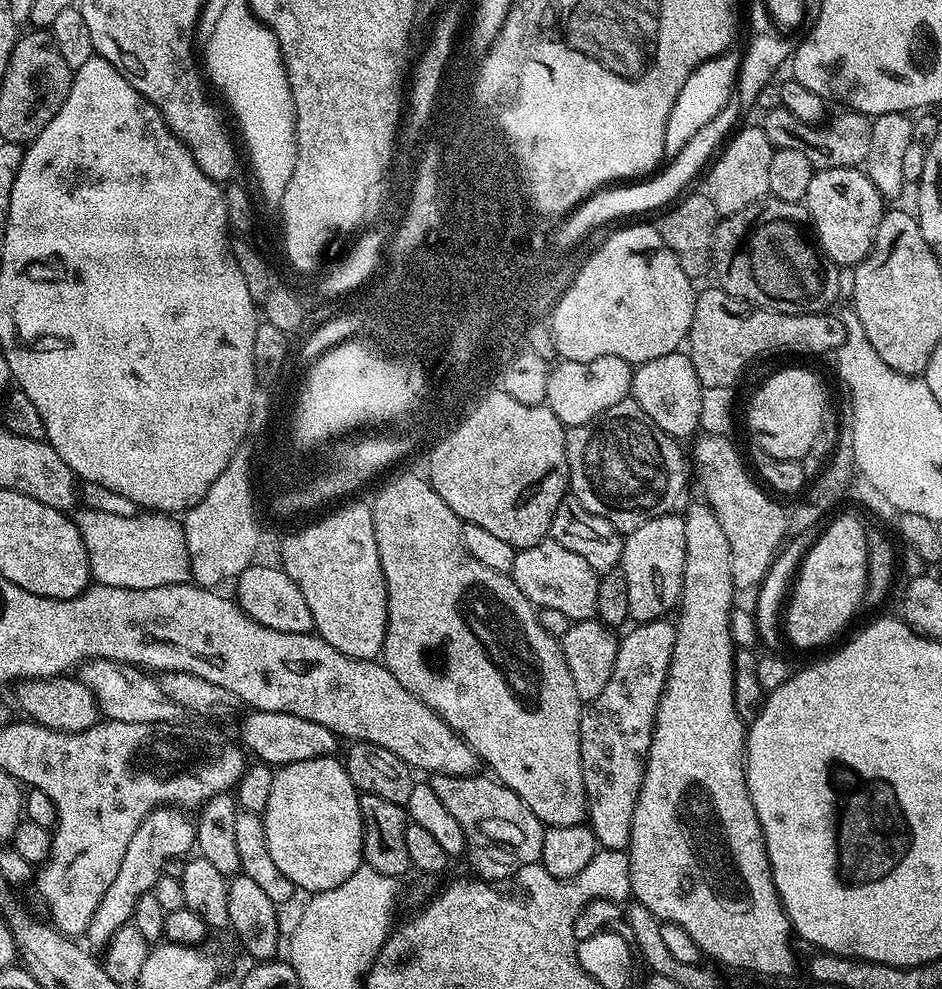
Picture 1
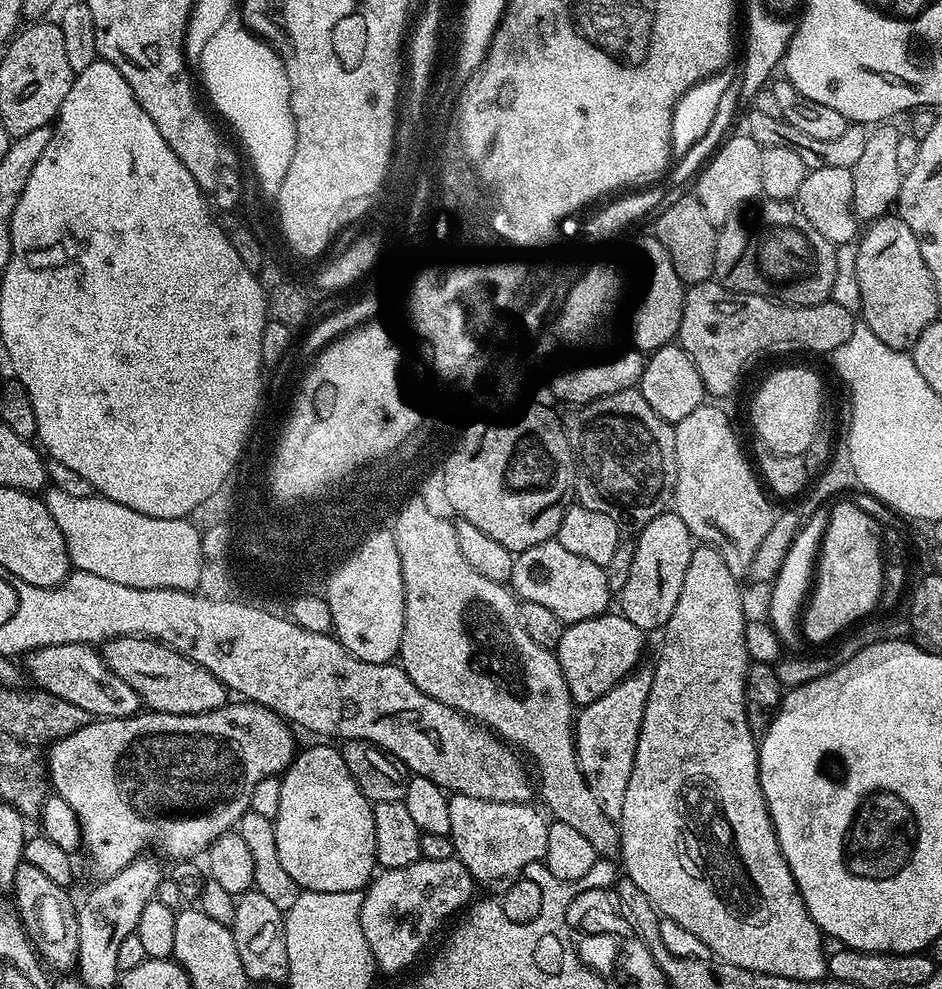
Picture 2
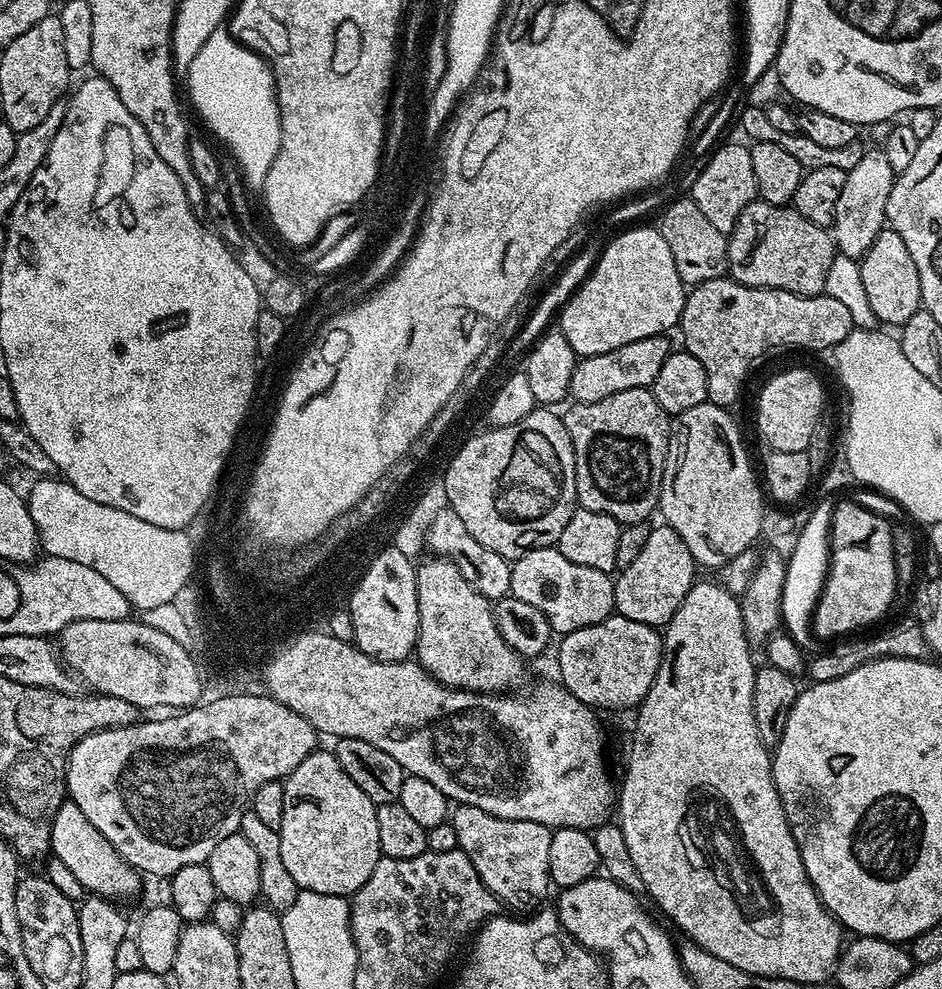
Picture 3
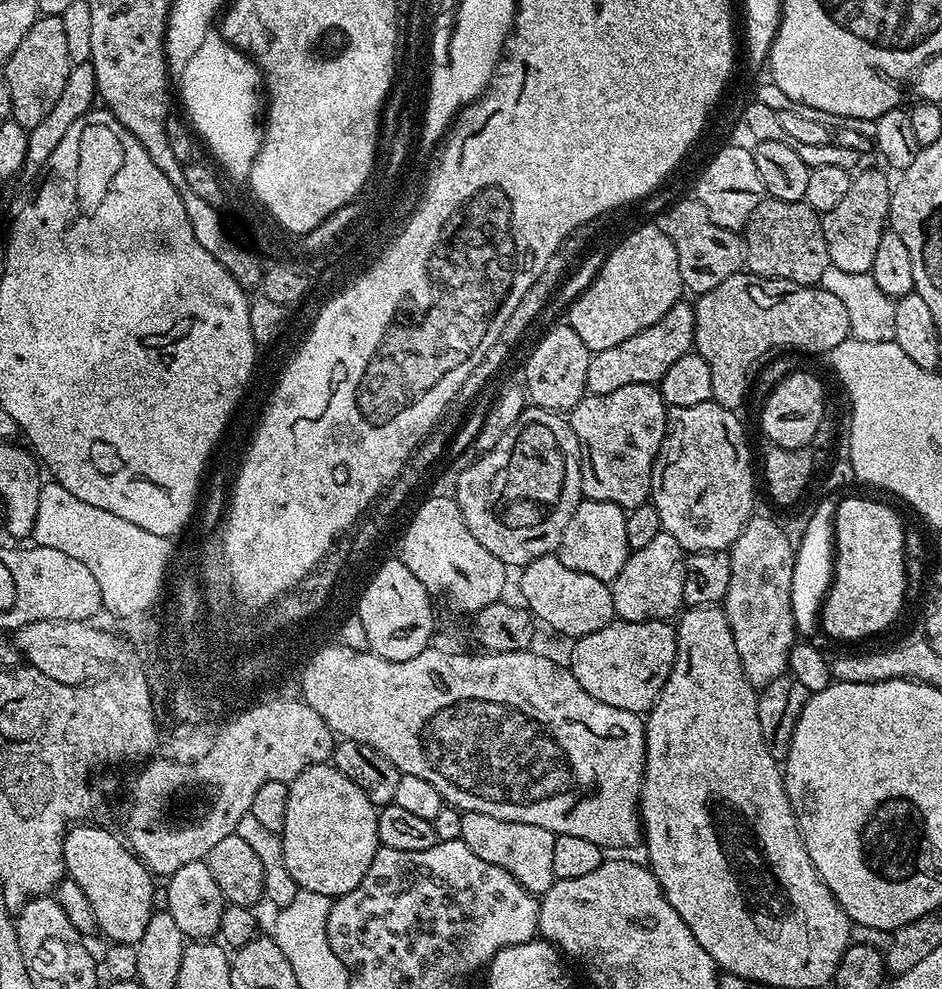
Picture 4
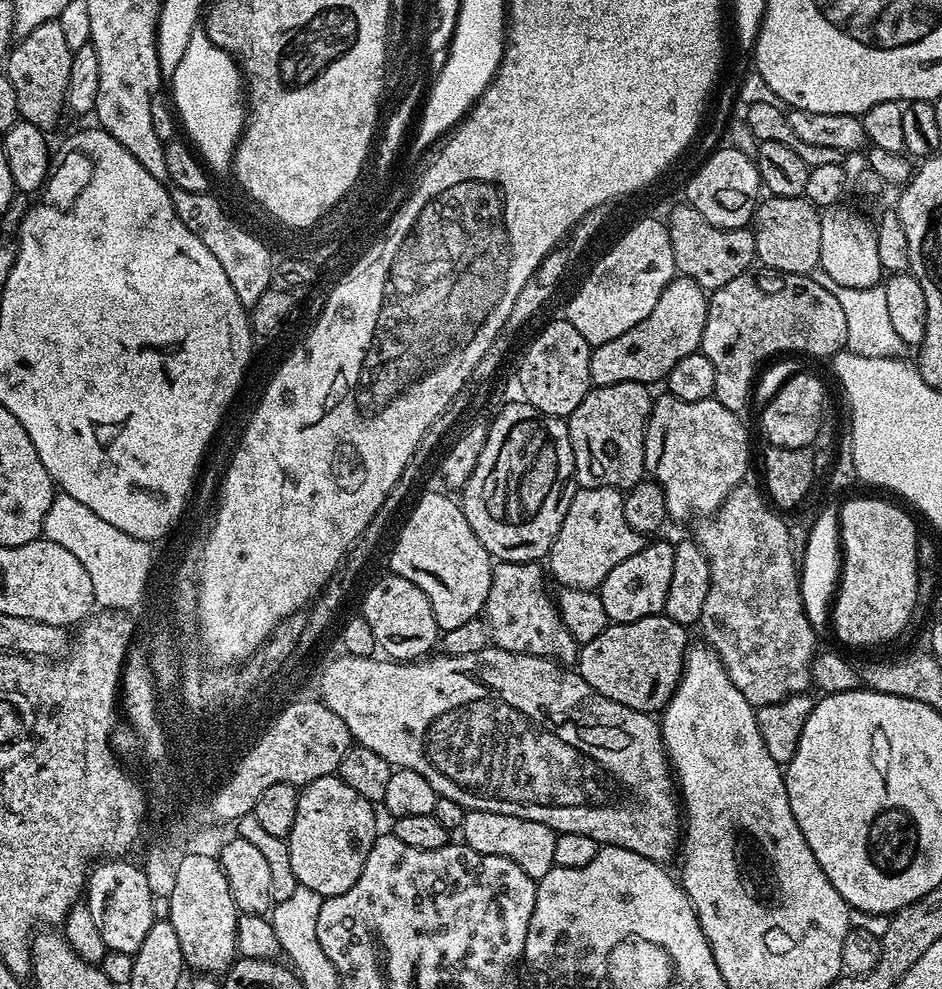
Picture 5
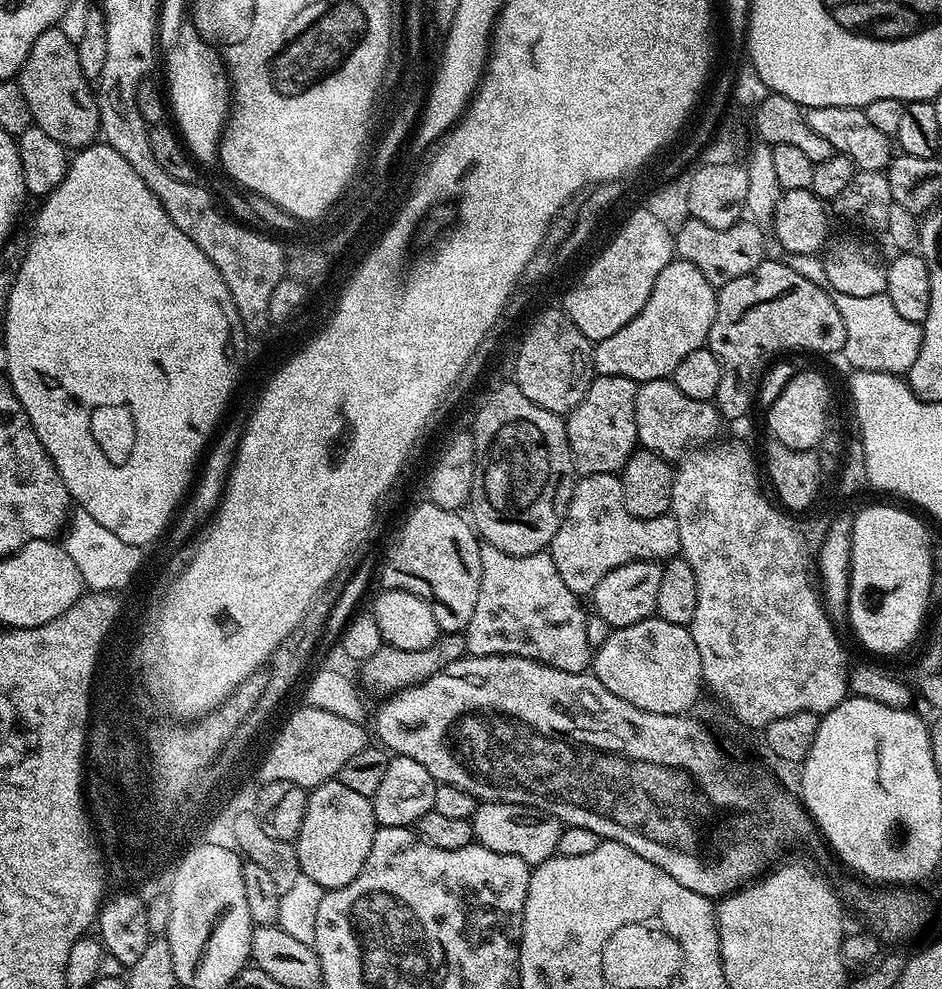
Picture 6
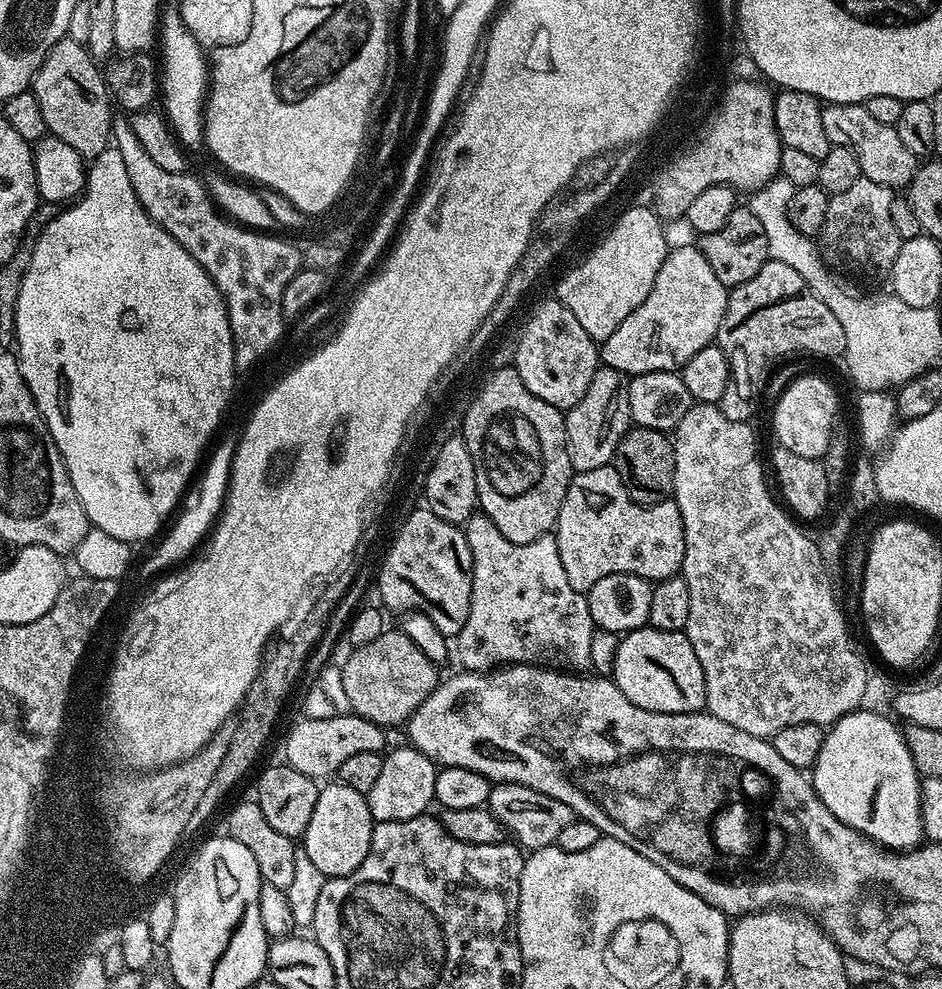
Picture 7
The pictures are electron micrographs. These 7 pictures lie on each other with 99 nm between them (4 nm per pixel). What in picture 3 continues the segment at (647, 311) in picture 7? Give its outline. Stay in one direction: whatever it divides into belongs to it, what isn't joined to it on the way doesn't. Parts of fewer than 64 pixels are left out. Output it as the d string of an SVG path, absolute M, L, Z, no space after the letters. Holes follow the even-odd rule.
M664 334L638 338L638 342L626 342L626 346L618 346L618 350L577 359L574 378L570 378L571 399L578 404L589 404L602 402L602 398L610 398L610 394L622 390L651 389L654 378L658 378L658 370L662 370L662 362L674 351L674 344L668 339Z

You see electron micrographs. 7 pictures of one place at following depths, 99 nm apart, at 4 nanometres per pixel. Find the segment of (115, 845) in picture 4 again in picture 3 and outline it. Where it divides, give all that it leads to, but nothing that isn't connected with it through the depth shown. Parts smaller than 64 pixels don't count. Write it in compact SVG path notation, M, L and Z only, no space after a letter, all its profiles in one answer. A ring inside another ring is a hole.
M65 799L52 819L50 850L55 859L69 867L69 871L76 875L78 882L91 895L122 899L141 891L142 878L137 869L121 858L110 842L91 825L90 818L70 799Z

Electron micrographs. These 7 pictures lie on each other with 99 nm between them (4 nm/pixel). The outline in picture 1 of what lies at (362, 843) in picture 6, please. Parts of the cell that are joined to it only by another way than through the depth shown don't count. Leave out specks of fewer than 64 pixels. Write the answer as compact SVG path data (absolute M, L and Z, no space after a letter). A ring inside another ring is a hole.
M323 756L322 758L310 758L306 762L294 762L275 769L276 777L274 786L270 786L270 799L266 801L266 810L262 814L264 829L266 830L266 850L270 850L270 858L274 858L274 866L290 878L290 882L295 884L297 889L308 891L308 894L334 890L334 886L342 886L350 874L354 874L360 867L364 858L364 847L362 846L362 814L360 813L361 793L356 791L354 782L350 782L350 774L344 769L343 759L336 756Z

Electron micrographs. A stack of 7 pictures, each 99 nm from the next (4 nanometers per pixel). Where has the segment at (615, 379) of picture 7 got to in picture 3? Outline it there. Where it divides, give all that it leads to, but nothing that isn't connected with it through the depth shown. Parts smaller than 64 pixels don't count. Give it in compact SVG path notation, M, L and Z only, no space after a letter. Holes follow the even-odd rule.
M647 388L622 390L602 398L602 402L589 404L573 403L562 419L570 434L576 459L576 498L579 507L594 510L598 514L610 514L621 526L643 524L651 521L651 516L660 507L660 487L662 474L668 457L668 447L672 437L673 421Z

